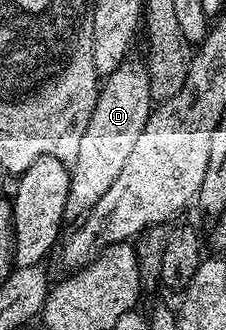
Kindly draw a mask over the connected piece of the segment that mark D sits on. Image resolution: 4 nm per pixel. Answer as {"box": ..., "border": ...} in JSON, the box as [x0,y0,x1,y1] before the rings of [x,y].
{"box":[66,62,151,220],"border":[[[141,62],[123,63],[101,84],[88,129],[84,129],[84,137],[80,140],[80,153],[76,153],[76,161],[72,164],[66,202],[67,220],[81,220],[87,211],[94,208],[96,201],[108,193],[112,181],[120,177],[120,169],[124,169],[128,153],[132,153],[132,145],[136,145],[140,138],[140,129],[144,129],[151,110],[149,79]]]}

